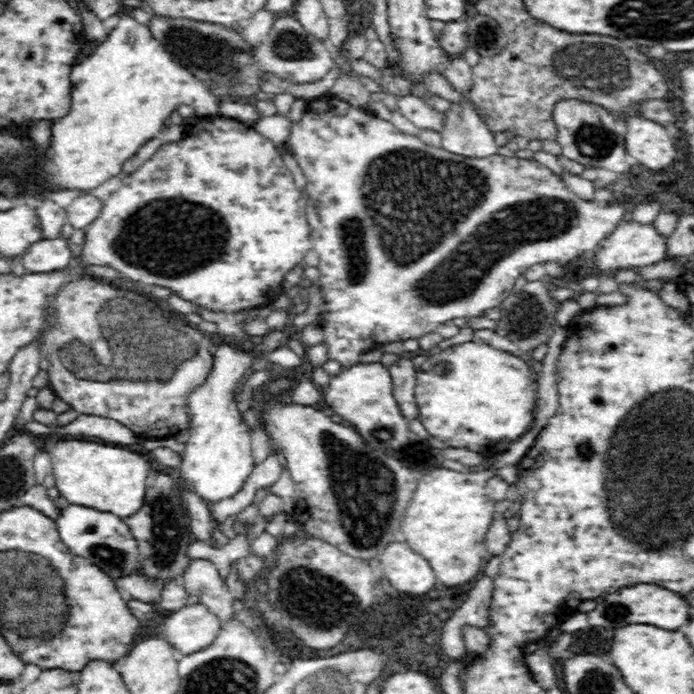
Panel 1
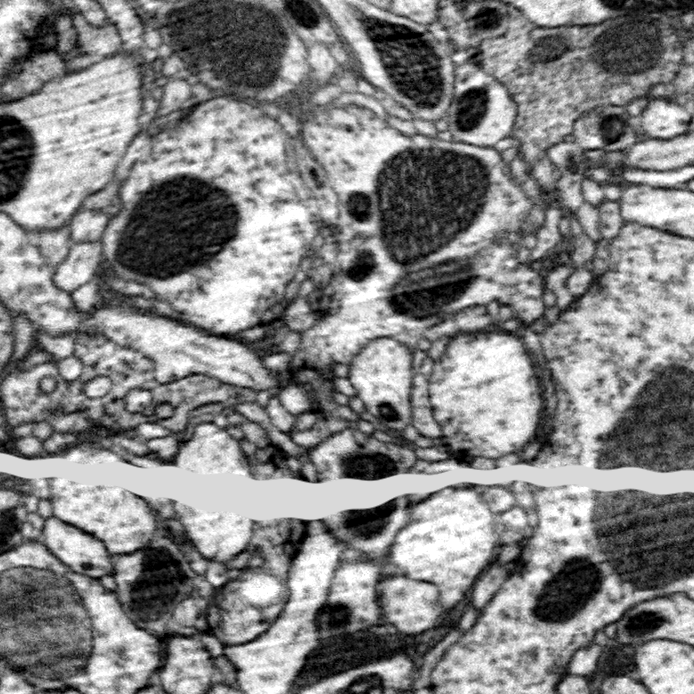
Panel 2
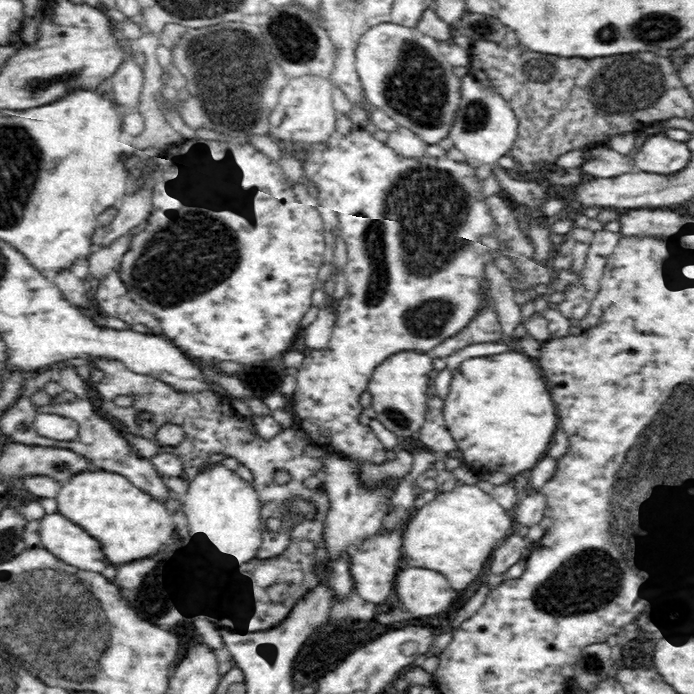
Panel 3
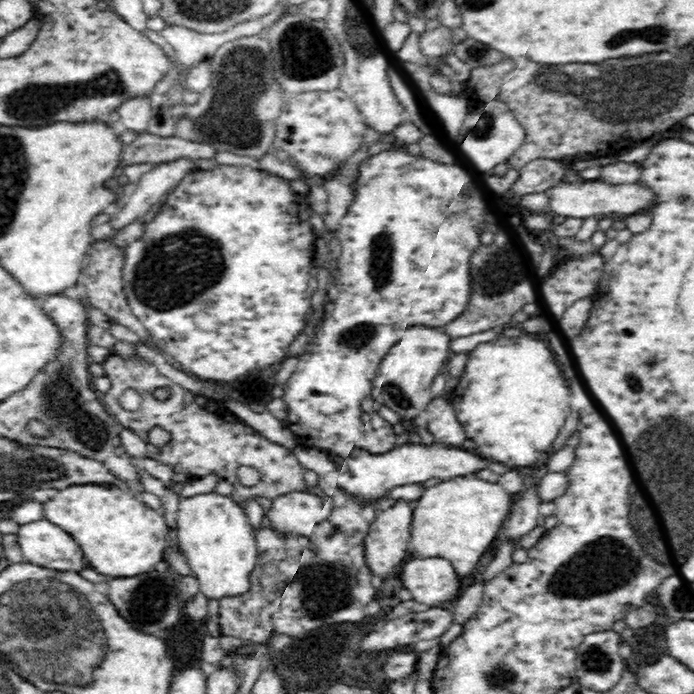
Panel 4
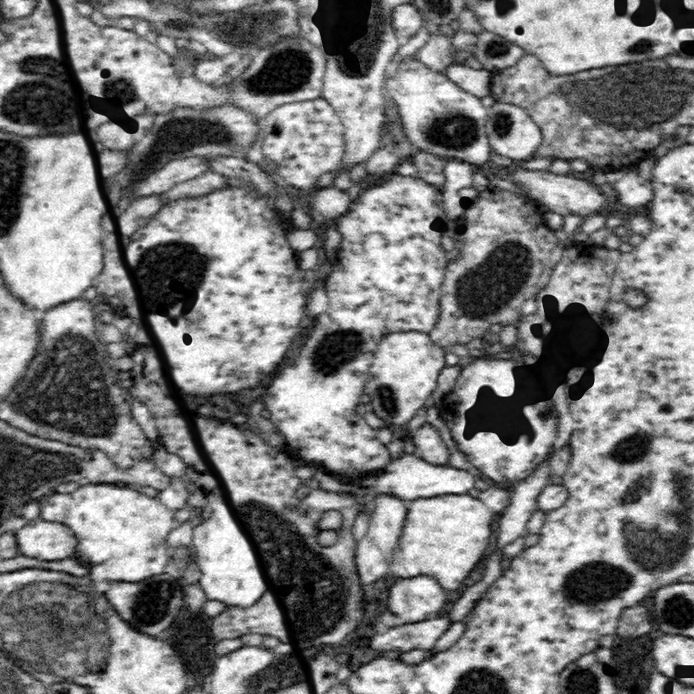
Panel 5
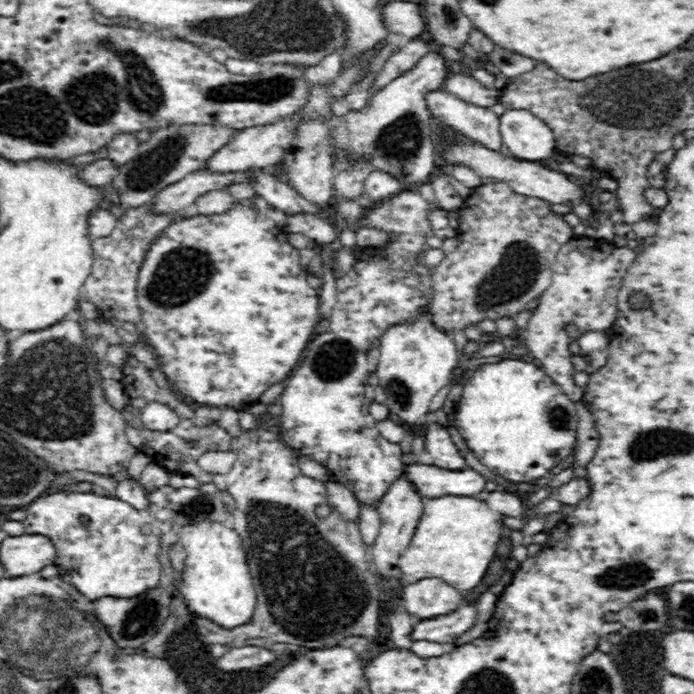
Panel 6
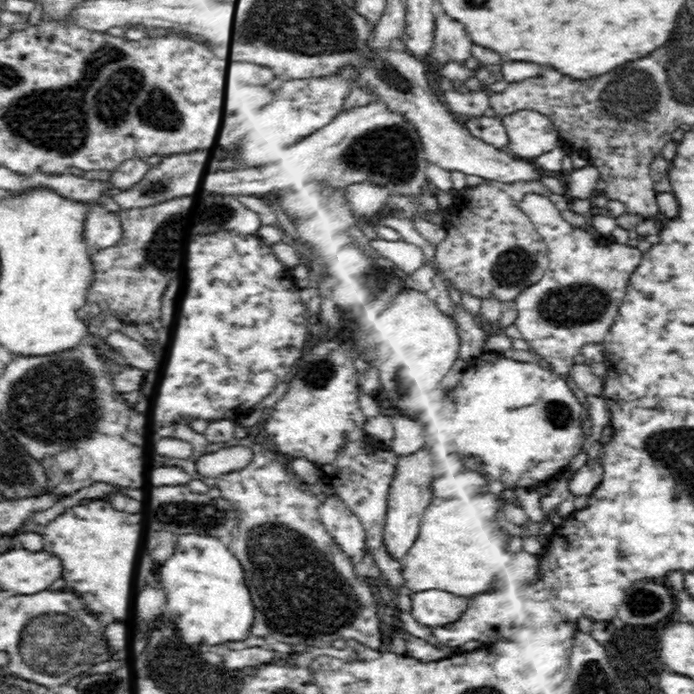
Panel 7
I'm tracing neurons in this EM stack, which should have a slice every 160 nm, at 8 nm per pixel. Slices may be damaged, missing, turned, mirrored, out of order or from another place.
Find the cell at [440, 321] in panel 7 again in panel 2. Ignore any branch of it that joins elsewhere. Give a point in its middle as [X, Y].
[382, 378]

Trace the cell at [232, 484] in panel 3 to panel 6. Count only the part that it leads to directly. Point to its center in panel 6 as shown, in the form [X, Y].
[216, 583]

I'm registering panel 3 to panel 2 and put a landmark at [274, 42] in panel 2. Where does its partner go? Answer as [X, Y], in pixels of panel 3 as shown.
[265, 65]

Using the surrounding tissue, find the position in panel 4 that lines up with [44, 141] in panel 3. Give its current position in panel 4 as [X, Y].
[37, 142]

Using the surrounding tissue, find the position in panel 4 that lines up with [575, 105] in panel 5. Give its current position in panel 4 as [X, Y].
[571, 104]

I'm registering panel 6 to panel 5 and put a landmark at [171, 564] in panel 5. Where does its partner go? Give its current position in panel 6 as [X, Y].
[163, 567]

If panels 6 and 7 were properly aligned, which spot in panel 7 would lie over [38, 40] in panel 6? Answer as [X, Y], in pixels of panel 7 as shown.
[50, 46]

